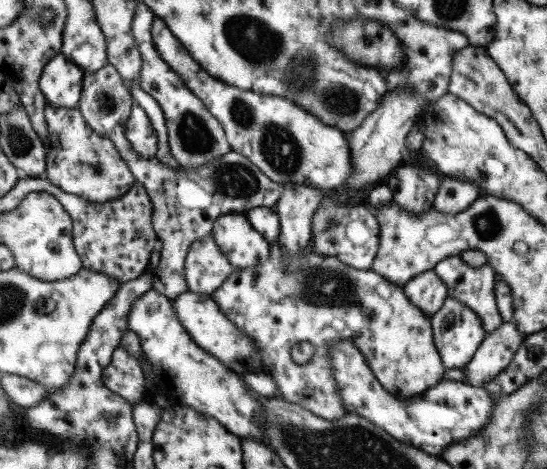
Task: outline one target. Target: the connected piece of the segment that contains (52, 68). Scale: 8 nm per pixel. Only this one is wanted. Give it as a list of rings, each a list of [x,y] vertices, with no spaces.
[[[61,53],[51,57],[42,68],[38,80],[46,104],[76,110],[83,74],[83,70]]]

